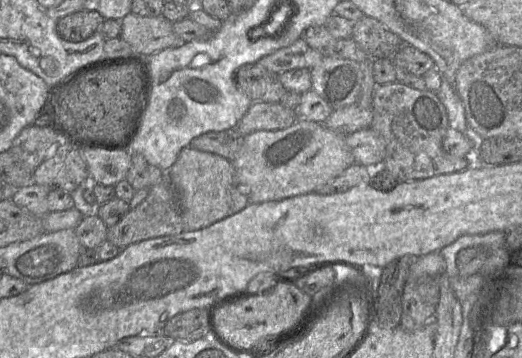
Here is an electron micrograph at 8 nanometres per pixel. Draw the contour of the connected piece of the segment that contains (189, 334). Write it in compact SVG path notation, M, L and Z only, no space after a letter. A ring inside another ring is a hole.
M211 308L192 309L168 320L162 333L171 341L193 342L209 336L213 324L214 315Z

